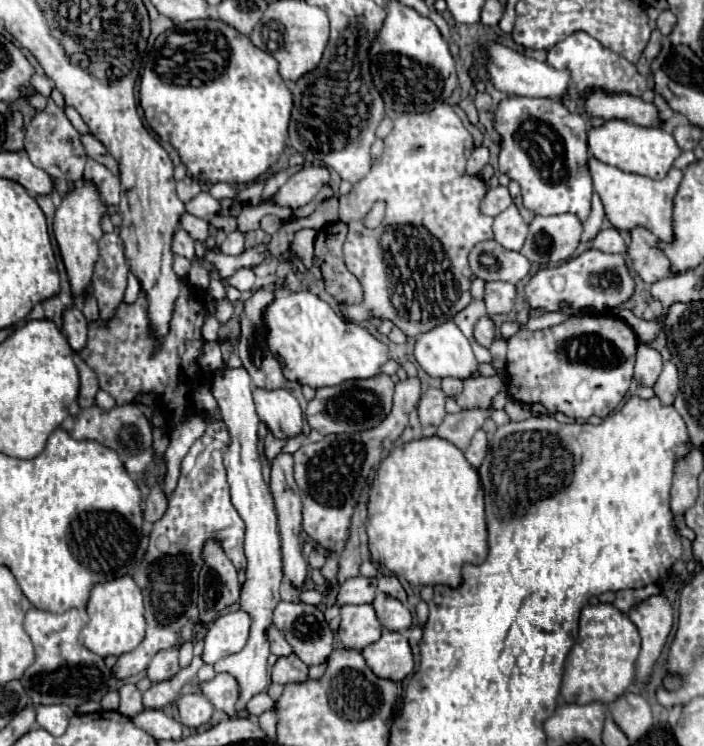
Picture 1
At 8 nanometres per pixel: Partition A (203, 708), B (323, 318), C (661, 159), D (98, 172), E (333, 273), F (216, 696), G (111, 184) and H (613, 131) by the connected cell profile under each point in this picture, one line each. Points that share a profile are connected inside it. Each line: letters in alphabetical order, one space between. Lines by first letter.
A
B
C H
D G
E
F

